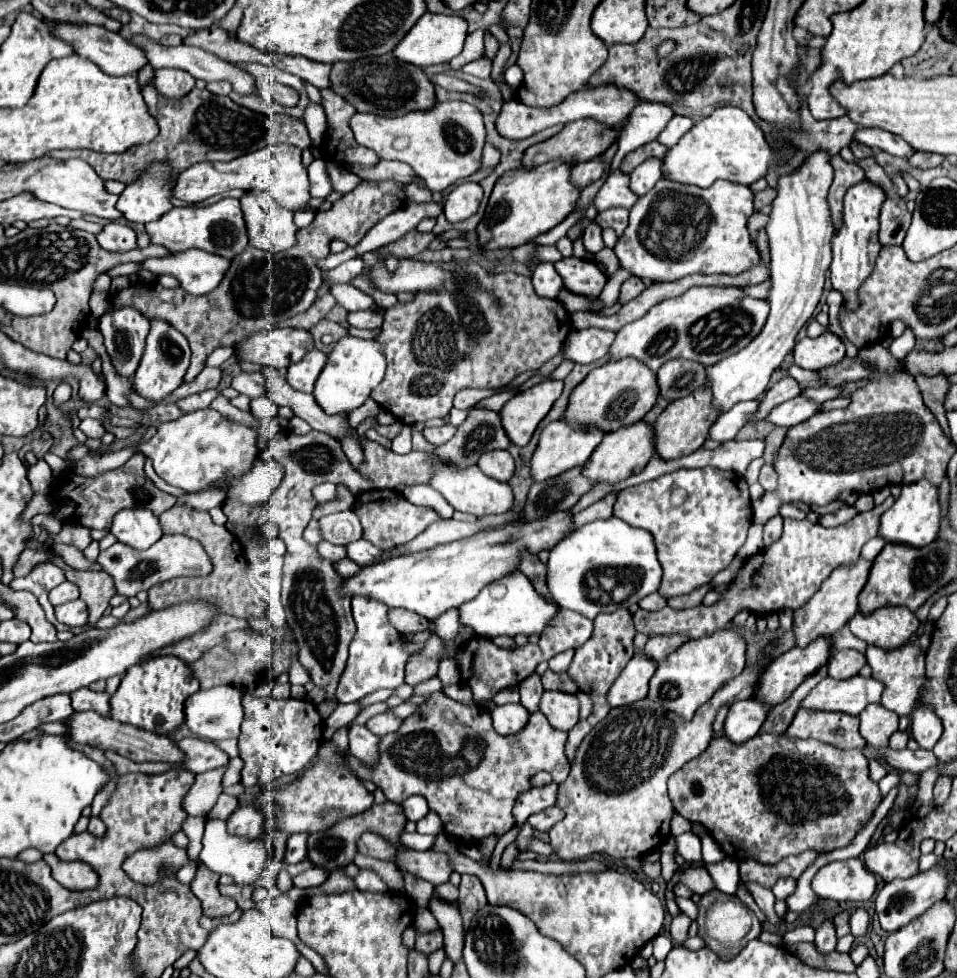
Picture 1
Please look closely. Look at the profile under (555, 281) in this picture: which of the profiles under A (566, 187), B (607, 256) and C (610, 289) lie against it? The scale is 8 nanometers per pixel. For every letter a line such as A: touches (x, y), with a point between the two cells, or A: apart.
A: apart
B: apart
C: apart

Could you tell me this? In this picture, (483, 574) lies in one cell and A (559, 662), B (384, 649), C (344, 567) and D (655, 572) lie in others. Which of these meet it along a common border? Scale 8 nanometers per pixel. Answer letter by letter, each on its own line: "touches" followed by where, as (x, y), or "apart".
A: apart
B: touches (372, 598)
C: touches (354, 575)
D: touches (559, 541)

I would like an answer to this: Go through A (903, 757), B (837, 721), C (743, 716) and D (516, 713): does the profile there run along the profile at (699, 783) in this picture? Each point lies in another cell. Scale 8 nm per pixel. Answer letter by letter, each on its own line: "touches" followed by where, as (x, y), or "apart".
A: touches (865, 755)
B: touches (822, 741)
C: touches (740, 743)
D: apart

